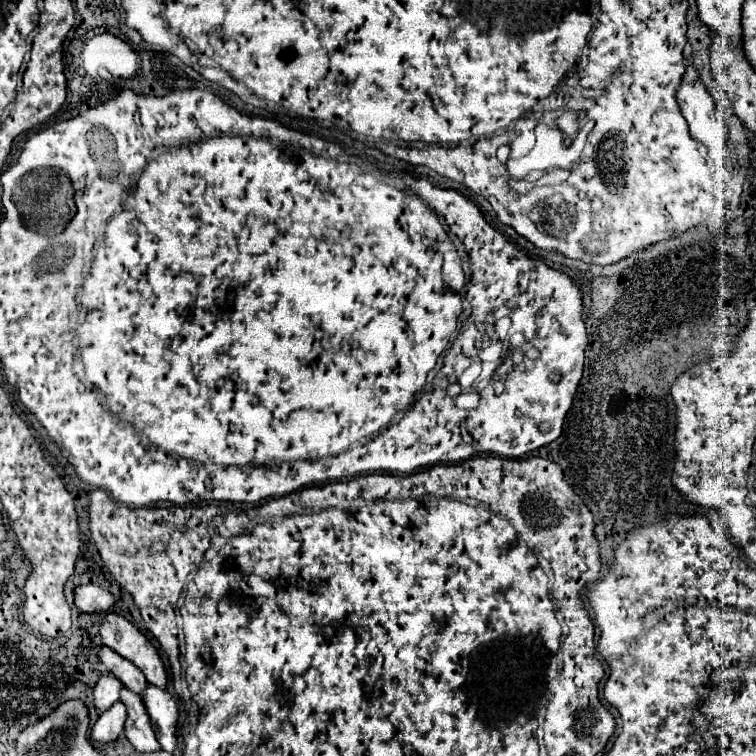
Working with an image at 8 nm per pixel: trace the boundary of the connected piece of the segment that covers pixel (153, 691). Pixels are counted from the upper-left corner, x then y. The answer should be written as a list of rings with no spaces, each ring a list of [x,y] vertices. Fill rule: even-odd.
[[[148,683],[142,693],[142,703],[154,727],[156,739],[160,747],[168,753],[176,747],[176,721],[178,721],[178,705],[170,693]]]

